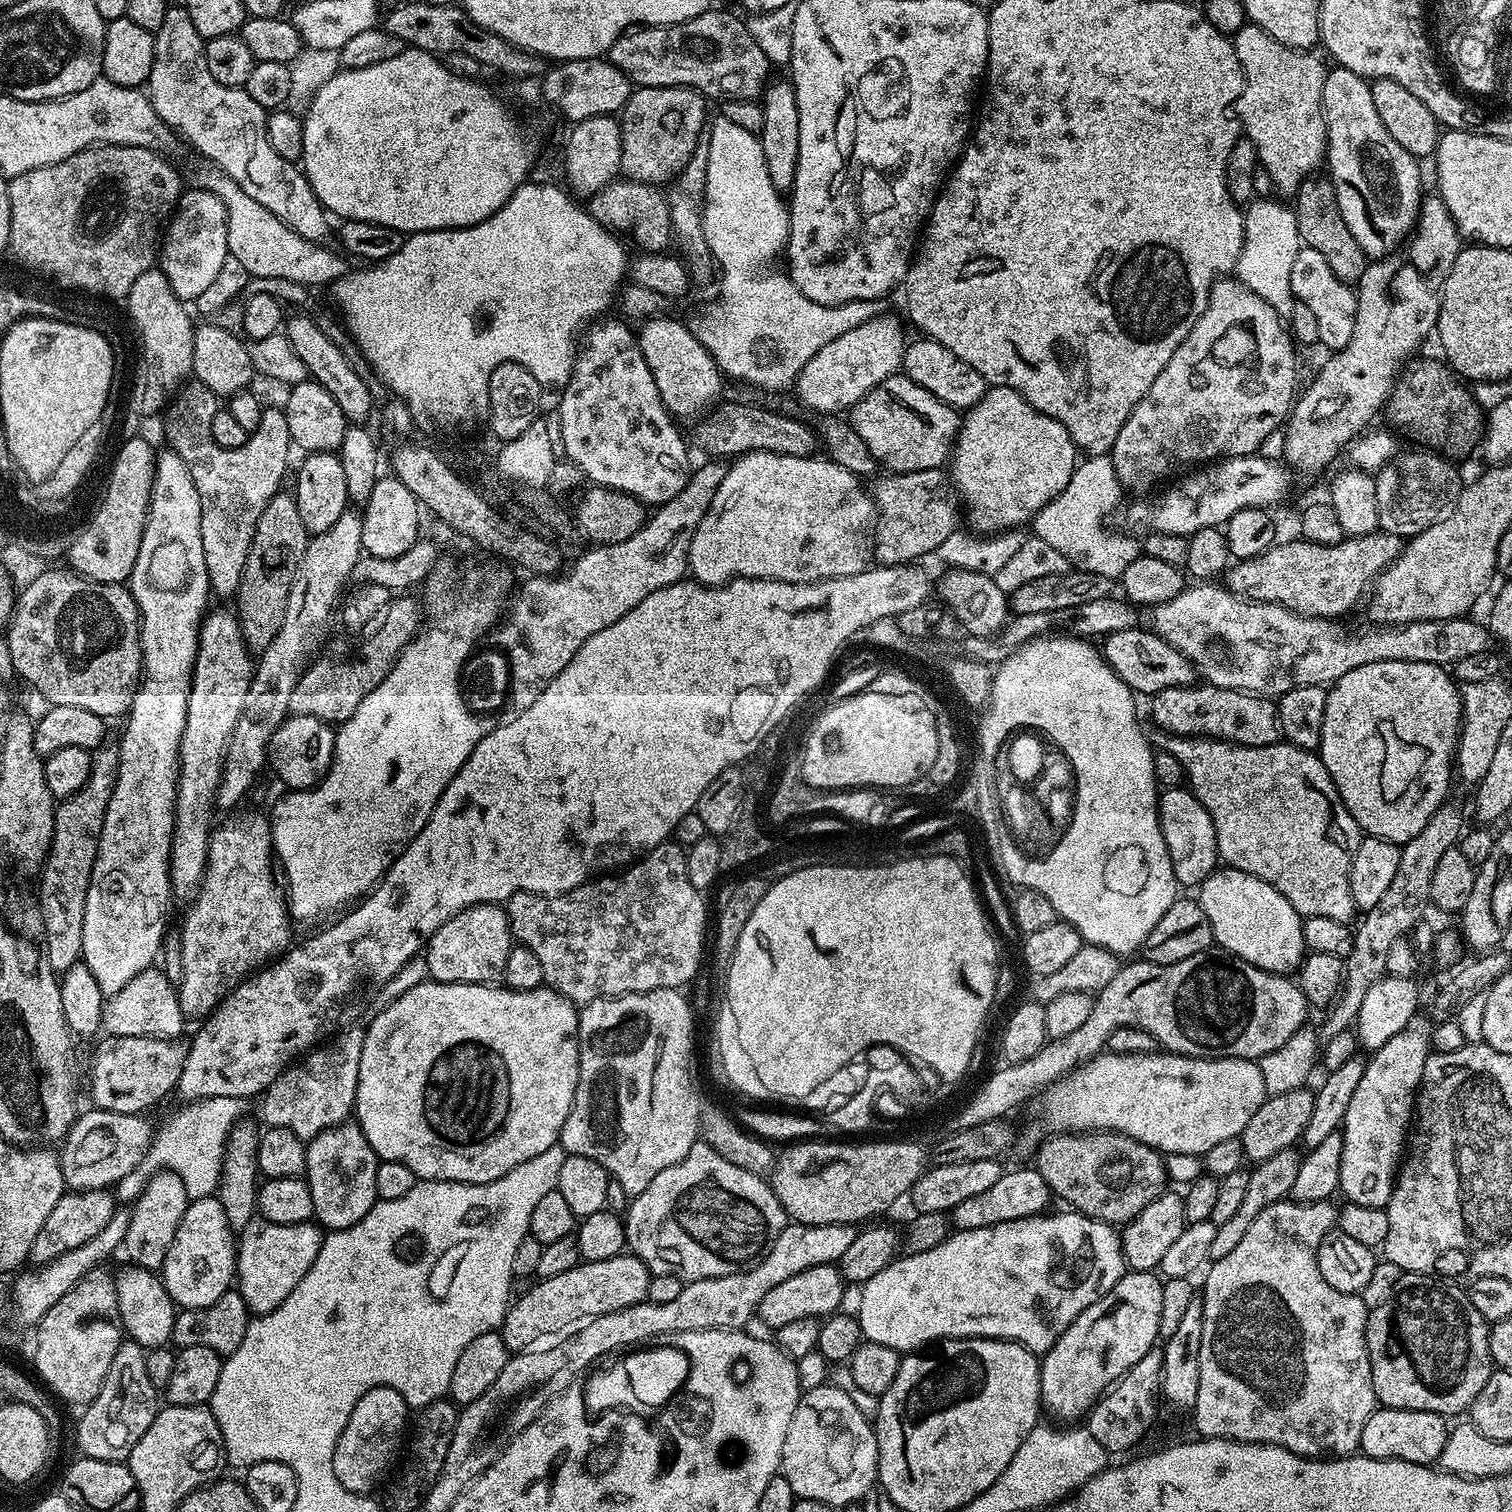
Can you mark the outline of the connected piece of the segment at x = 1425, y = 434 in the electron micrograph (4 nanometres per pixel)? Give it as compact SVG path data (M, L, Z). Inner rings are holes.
M1416 358L1401 371L1388 396L1386 416L1393 429L1413 432L1425 440L1429 449L1453 461L1477 451L1486 431L1486 412L1477 402L1473 389L1448 367L1447 363Z

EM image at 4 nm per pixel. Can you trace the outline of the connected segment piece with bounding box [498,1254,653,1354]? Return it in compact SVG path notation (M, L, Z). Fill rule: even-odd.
M631 1254L602 1258L602 1262L585 1260L563 1274L554 1274L554 1278L533 1283L530 1292L519 1297L504 1315L504 1322L498 1329L500 1337L506 1342L509 1353L531 1349L537 1342L543 1341L540 1340L543 1336L555 1337L569 1326L587 1322L594 1316L645 1303L652 1278L648 1267Z

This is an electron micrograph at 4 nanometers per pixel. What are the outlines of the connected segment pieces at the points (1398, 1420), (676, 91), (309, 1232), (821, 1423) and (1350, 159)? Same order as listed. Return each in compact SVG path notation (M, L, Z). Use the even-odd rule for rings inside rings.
M1380 1406L1370 1414L1370 1418L1366 1418L1366 1426L1362 1426L1359 1451L1379 1460L1405 1460L1432 1466L1439 1461L1450 1431L1449 1425L1444 1424L1447 1424L1445 1417L1436 1412Z
M637 87L633 91L632 97L624 103L622 111L619 113L618 119L620 121L620 133L622 134L622 162L620 163L621 173L629 180L637 180L643 184L654 184L657 186L664 186L671 176L679 177L687 166L687 162L692 158L697 144L701 142L702 137L706 132L706 120L704 124L704 104L706 104L705 97L701 96L699 92L695 92L693 88L641 88Z
M255 1218L238 1232L234 1280L249 1313L267 1314L286 1302L290 1290L302 1282L306 1270L310 1270L314 1258L318 1258L321 1239L321 1229L312 1222L279 1224Z
M829 1382L817 1388L807 1389L801 1395L798 1406L794 1410L794 1418L790 1418L790 1430L786 1430L786 1442L782 1442L780 1466L786 1482L790 1482L790 1490L801 1500L826 1502L834 1510L843 1510L847 1504L863 1501L864 1495L877 1483L876 1433L873 1425L864 1417L862 1409L856 1405L857 1397L851 1391L843 1392Z
M1339 66L1327 69L1322 86L1322 110L1328 127L1326 172L1338 194L1338 210L1342 210L1342 218L1346 226L1350 226L1350 234L1354 234L1354 242L1362 246L1369 261L1382 260L1411 237L1416 219L1420 216L1422 191L1417 157L1402 150L1402 146L1390 138L1390 130L1382 126L1382 118L1378 118L1378 110L1374 107L1371 83L1365 77L1354 74L1354 70Z

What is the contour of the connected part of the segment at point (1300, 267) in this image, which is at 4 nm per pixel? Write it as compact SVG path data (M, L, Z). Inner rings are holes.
M1301 246L1298 250L1298 258L1294 258L1290 286L1293 297L1314 313L1314 319L1318 321L1320 344L1328 347L1328 350L1344 348L1350 342L1350 336L1354 334L1356 294L1353 285L1349 281L1340 280L1338 274L1334 274L1334 270L1330 270L1326 258L1322 258L1322 254L1318 254L1318 250Z

